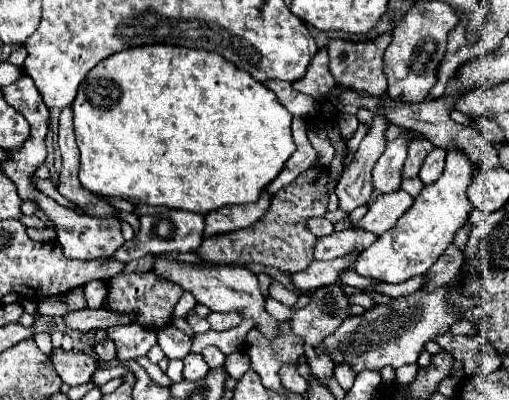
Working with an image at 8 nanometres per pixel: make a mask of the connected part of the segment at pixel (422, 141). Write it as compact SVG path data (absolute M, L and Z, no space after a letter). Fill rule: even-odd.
M417 138L413 142L409 142L409 156L405 160L405 166L403 166L403 178L415 178L419 174L419 168L425 160L425 156L429 154L429 150L433 150L433 144L427 140L427 138Z

